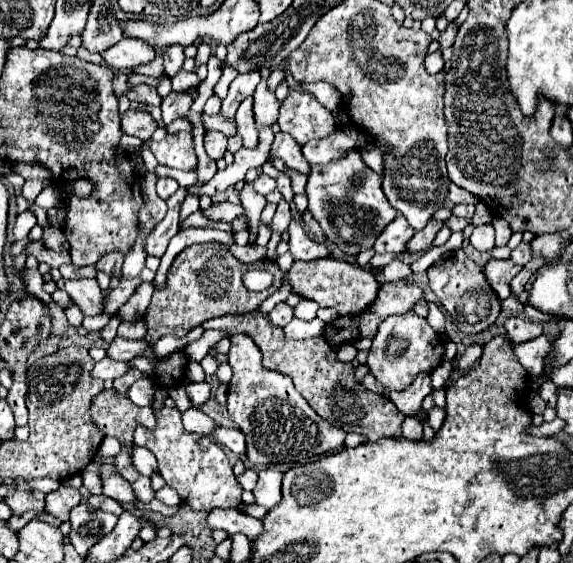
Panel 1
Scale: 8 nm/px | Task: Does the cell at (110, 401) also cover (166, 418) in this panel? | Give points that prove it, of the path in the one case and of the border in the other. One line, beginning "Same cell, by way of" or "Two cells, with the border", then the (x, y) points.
Two cells, with the border (136, 446), (134, 444), (134, 434), (137, 427), (143, 426), (146, 427), (146, 430), (153, 431), (156, 427), (156, 413)

